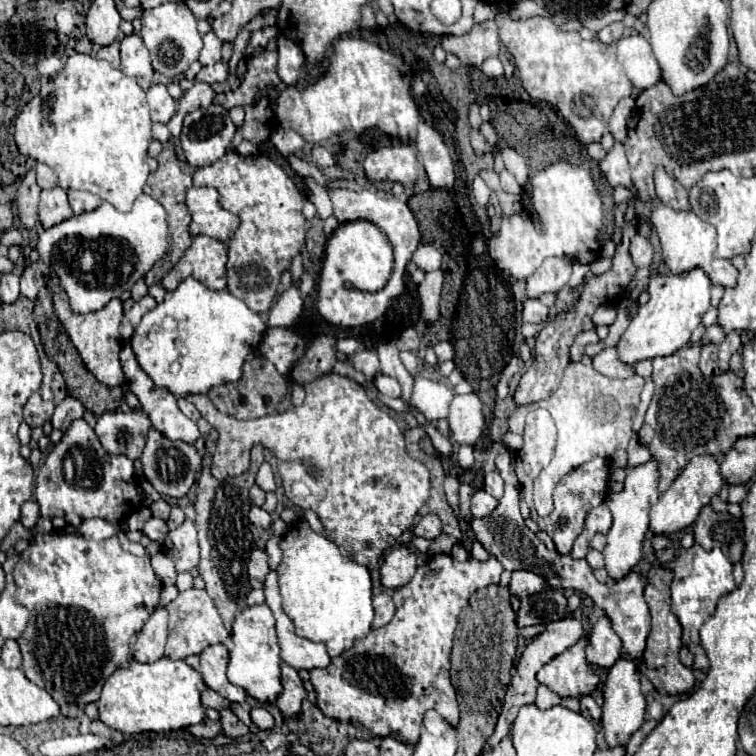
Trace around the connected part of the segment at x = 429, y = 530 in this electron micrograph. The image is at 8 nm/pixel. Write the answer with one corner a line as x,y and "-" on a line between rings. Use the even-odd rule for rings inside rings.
425,515
419,525
413,529
415,537
425,537
425,539
437,539
441,535
441,519
437,515

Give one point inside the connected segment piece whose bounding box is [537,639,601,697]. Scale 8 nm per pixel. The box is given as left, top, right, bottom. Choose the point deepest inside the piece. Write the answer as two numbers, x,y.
569,675

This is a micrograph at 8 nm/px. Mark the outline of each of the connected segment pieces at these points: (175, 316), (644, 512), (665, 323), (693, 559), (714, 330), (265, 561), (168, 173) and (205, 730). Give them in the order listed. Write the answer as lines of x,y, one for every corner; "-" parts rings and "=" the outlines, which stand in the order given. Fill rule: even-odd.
187,277
173,293
167,293
167,297
155,309
143,315
131,337
131,347
141,369
153,379
157,387
169,389
175,397
205,395
217,385
239,381
243,377
243,363
251,349
259,345
265,331
265,321
255,311
251,311
245,301
233,297
229,291
211,291
201,281
=
649,459
643,465
637,467
629,467
627,469
627,477
623,483
623,491
621,493
611,493
605,503
613,513
613,527
607,533
607,547
603,551
605,557
605,569
609,571
609,577
613,579
623,579
631,567
641,559
643,553
643,539
649,527
649,507
659,499
659,461
657,459
=
699,267
681,275
653,275
649,281
647,305
639,307
639,313
631,319
627,331
621,335
621,341
617,345
619,359
633,365
641,359
671,355
687,345
691,333
711,307
711,285
711,279
=
695,543
691,549
681,547
677,559
673,559
671,563
663,563
663,567
673,571
671,601
673,601
673,613
679,617
679,623
683,627
683,643
695,655
695,665
693,667
707,673
709,659
707,659
707,655
705,655
705,651
699,643
699,629
713,615
717,599
735,589
733,565
721,549
705,551
701,545
=
711,325
711,327
707,327
707,333
705,333
705,337
701,339
701,343
721,343
723,341
723,329
721,329
721,325
=
255,549
251,553
251,559
249,559
249,565
247,565
247,571
249,571
249,581
251,581
251,587
257,589
257,587
263,587
265,583
265,577
269,575
269,557
265,551
259,551
=
163,143
163,151
159,153
157,161
159,161
159,169
149,175
147,185
145,185
145,193
151,195
155,201
159,201
167,211
167,225
169,225
169,237
171,237
171,247
169,247
167,257
175,265
183,257
183,253
189,249
189,245
193,241
193,237
189,233
191,215
189,215
189,209
187,209
187,203
185,203
187,187
193,187
193,171
185,169
185,163
177,159
175,151
167,143
=
205,709
205,719
197,725
191,725
189,731
195,737
205,737
205,739
213,739
215,735
221,733
221,723
219,723
219,713
215,709

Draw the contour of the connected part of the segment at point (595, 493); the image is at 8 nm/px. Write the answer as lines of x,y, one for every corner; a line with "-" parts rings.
595,457
591,459
589,463
577,467
573,473
565,475
559,485
555,487
555,493
553,493
553,501
555,501
555,509
549,517
539,517
533,509
533,503
531,503
531,487
523,487
523,497
527,499
527,503
531,505
531,517
541,525
541,529
555,541
557,545
557,551
561,553
569,553
571,551
571,545
573,541
577,539
577,535
581,533
581,527
583,527
583,521
585,521
585,515
589,509
597,507
603,503
603,499
607,497
607,489
609,489
609,459
603,459
603,457

